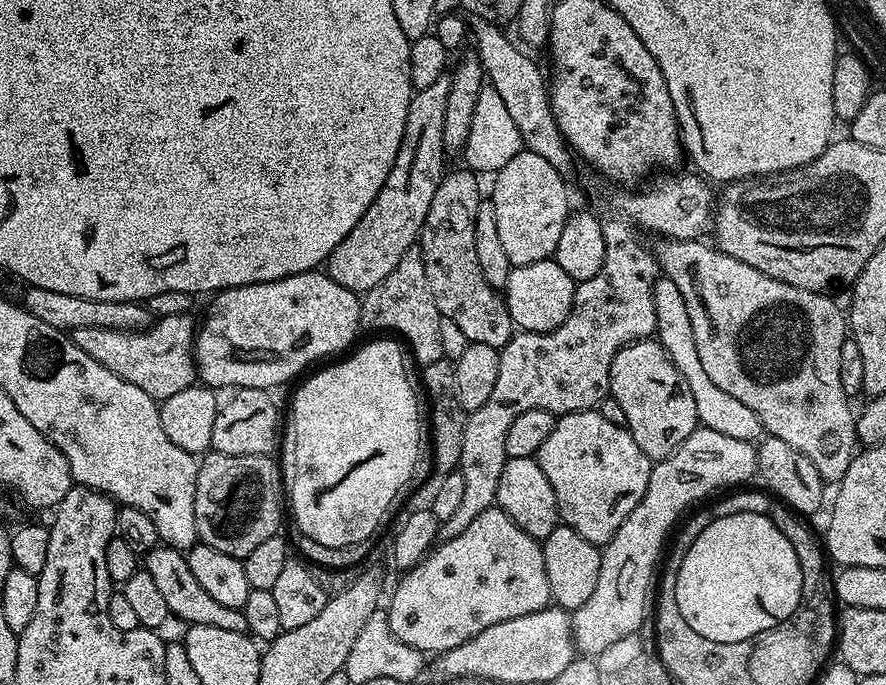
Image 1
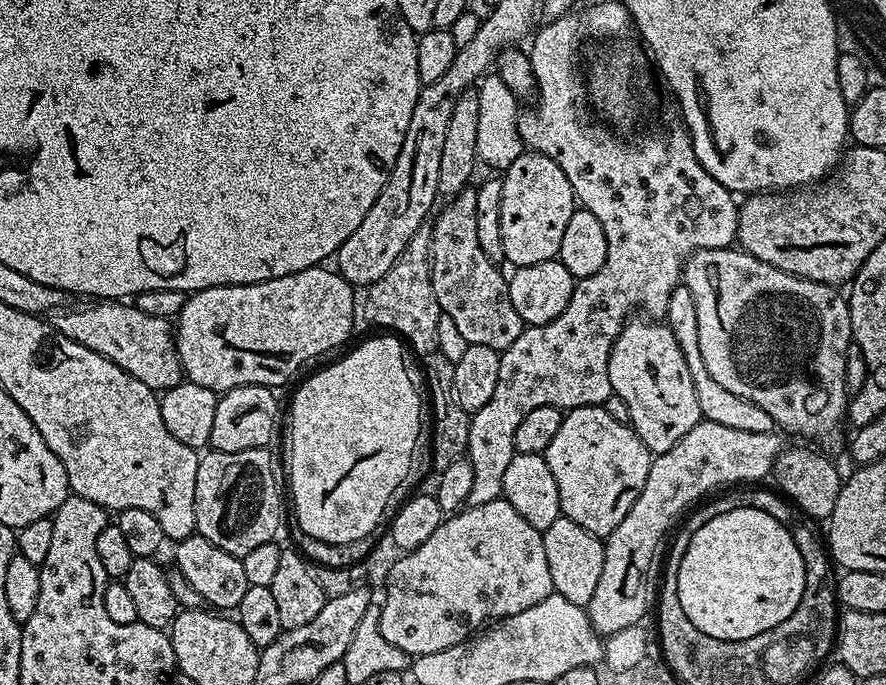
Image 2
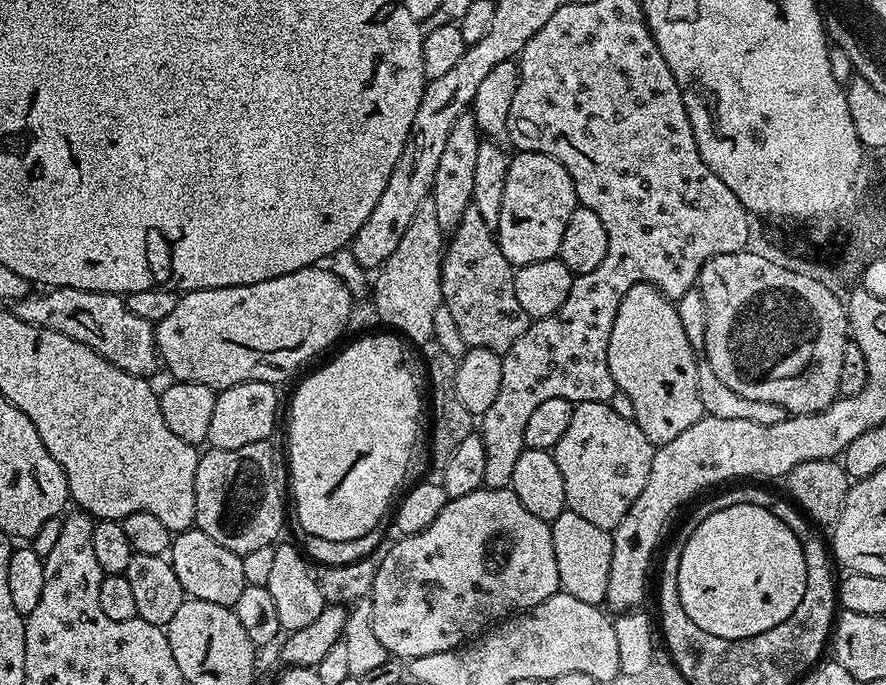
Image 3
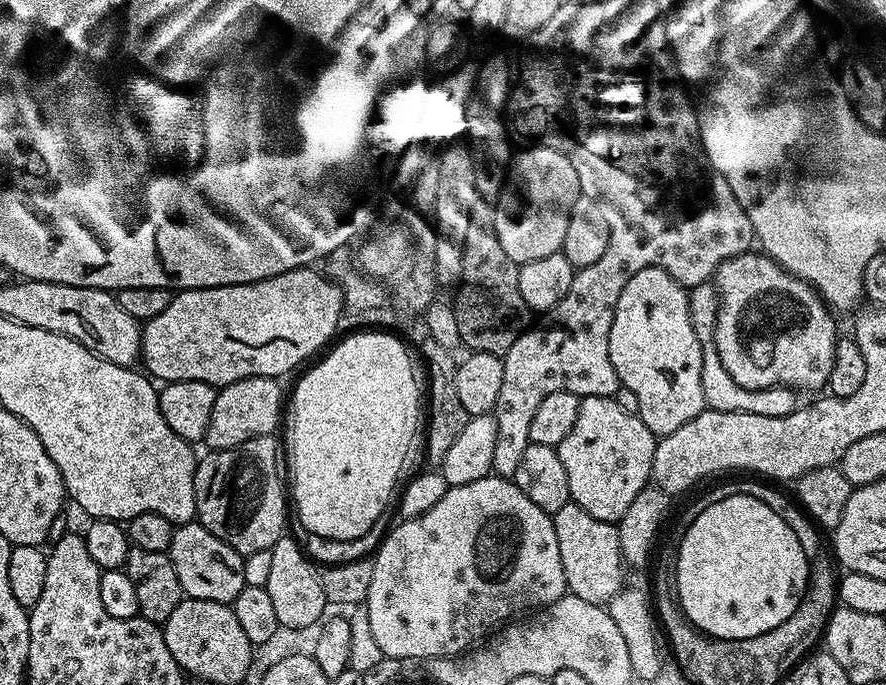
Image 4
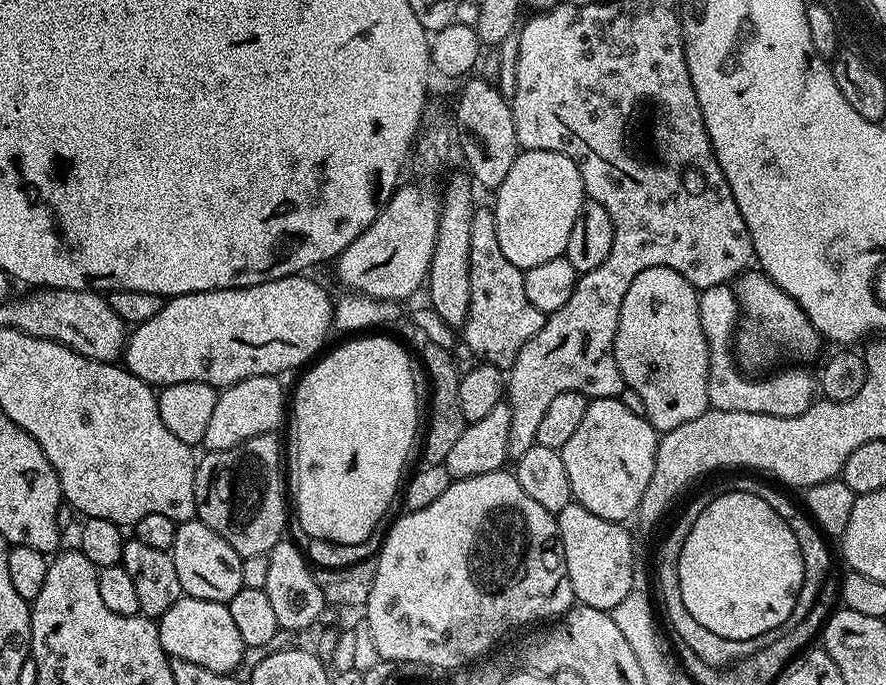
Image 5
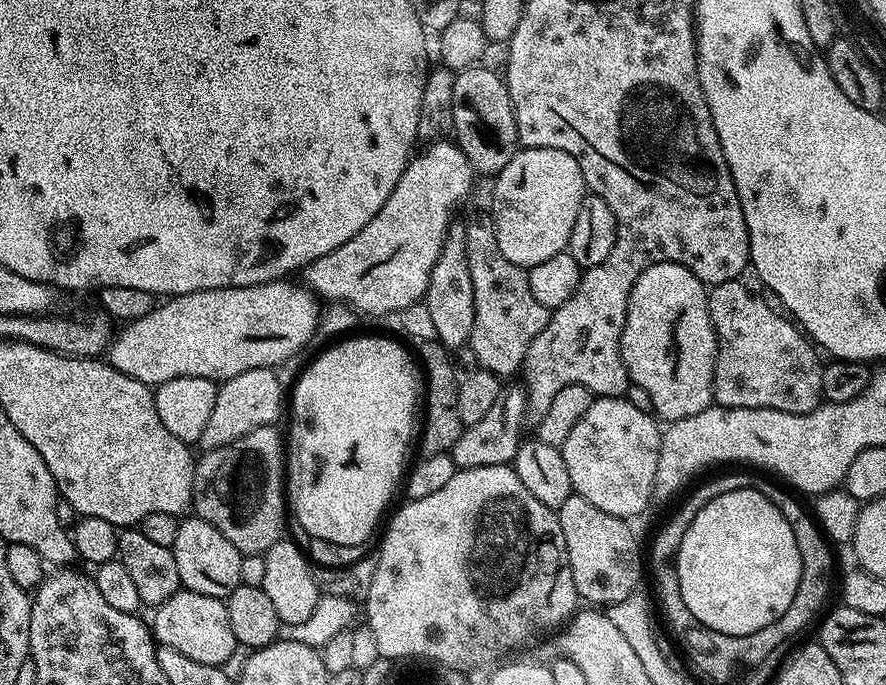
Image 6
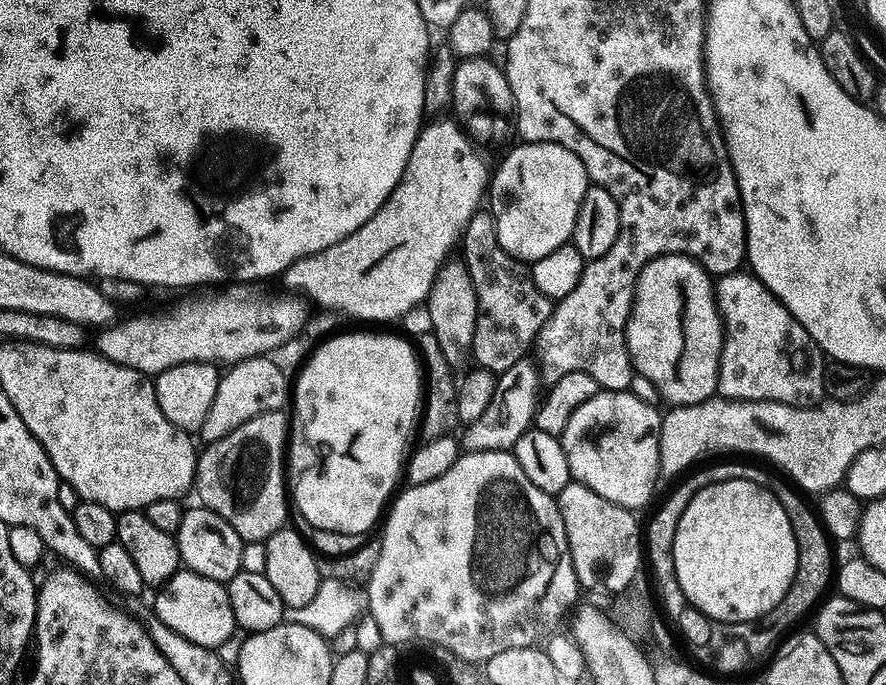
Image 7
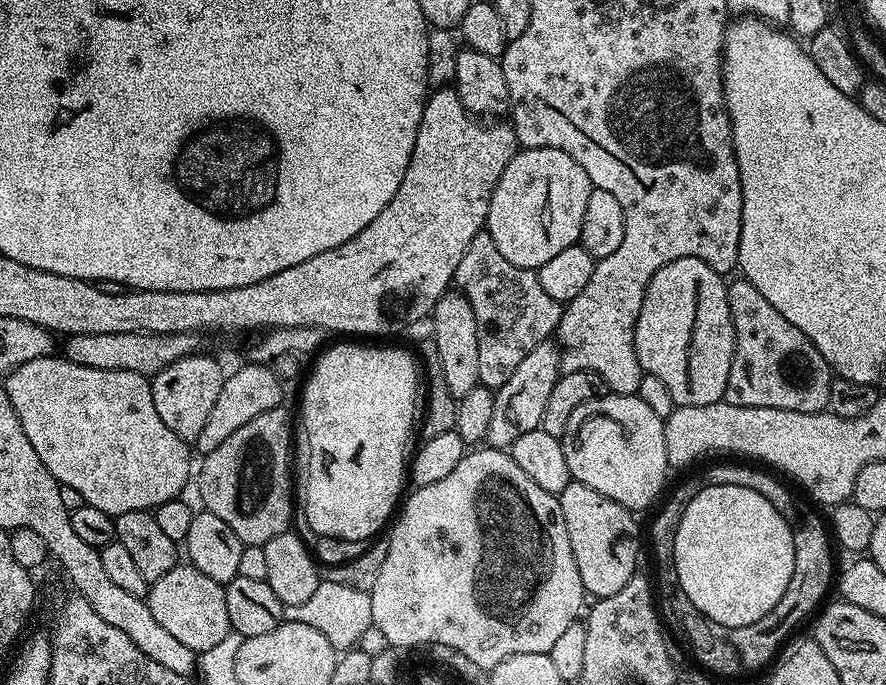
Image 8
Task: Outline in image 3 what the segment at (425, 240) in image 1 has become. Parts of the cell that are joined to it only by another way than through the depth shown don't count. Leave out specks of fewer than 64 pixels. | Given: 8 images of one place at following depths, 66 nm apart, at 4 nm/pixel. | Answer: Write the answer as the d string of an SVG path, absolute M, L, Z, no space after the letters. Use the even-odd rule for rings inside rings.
M470 207L446 240L442 270L442 305L456 332L468 348L485 348L506 353L522 334L526 334L530 317L522 310L514 294L514 265L502 254L495 231L486 226L482 214Z

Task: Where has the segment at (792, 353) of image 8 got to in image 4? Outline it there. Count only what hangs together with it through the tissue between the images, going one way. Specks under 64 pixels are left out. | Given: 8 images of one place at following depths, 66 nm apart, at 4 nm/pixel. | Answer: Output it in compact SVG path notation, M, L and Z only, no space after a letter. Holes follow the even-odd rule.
M715 283L694 286L688 293L688 301L690 302L690 323L694 326L694 334L698 334L698 342L702 346L702 394L705 405L713 412L762 414L762 418L782 418L796 411L798 396L793 389L746 390L746 386L738 386L738 382L734 382L734 378L726 374L726 366L722 366L722 358L718 358L716 345L716 323L720 299L716 293Z

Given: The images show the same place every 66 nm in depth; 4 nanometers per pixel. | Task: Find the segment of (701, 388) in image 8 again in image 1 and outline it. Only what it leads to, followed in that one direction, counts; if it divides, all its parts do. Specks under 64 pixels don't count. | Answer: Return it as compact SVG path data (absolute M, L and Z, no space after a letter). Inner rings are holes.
M655 338L633 340L618 353L610 366L607 391L625 415L624 427L653 462L674 454L698 426L694 398Z

